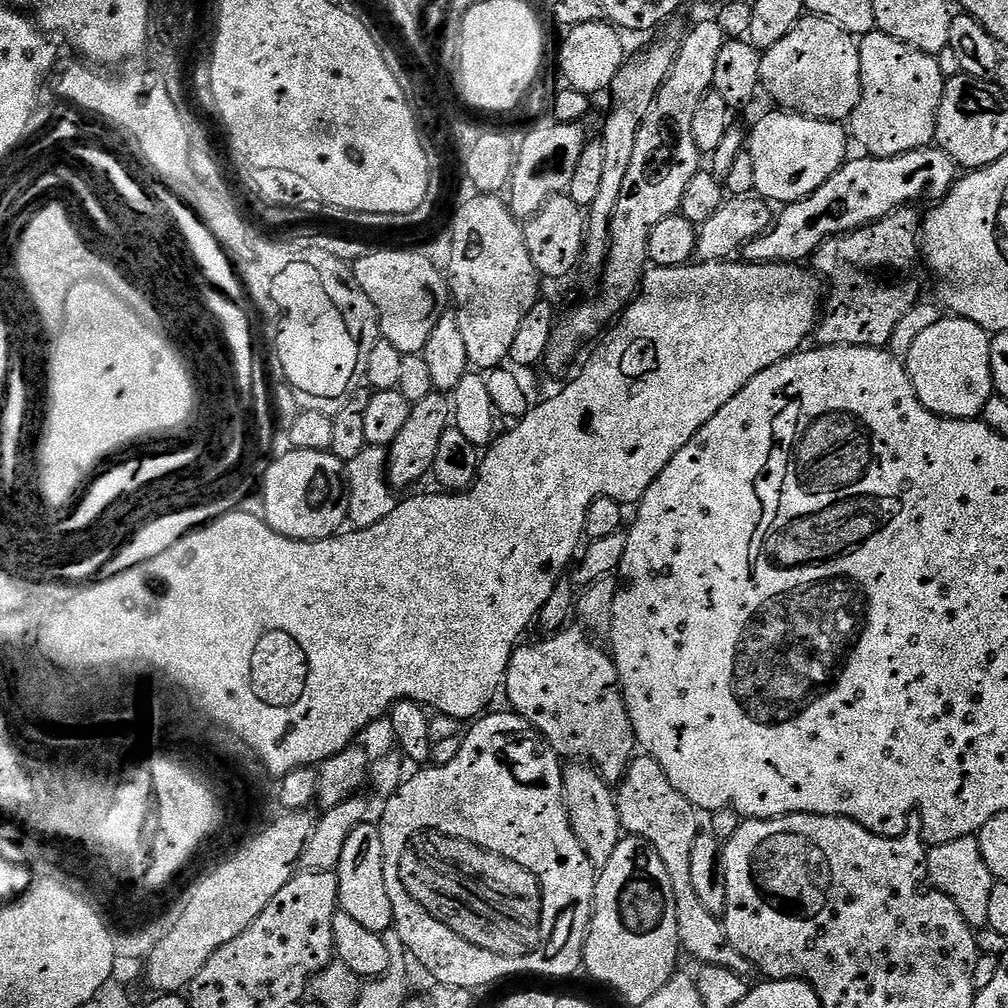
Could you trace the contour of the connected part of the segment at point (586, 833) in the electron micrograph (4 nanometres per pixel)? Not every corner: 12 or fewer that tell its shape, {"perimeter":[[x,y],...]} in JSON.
{"perimeter":[[587,762],[564,768],[568,821],[590,862],[622,838],[616,792]]}

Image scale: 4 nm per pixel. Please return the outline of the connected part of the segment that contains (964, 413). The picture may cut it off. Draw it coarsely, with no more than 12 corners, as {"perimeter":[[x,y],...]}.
{"perimeter":[[924,328],[906,355],[926,410],[974,420],[994,395],[989,333]]}

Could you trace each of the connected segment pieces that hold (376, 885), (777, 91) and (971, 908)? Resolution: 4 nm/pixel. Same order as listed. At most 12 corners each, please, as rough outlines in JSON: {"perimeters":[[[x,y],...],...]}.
{"perimeters":[[[380,829],[342,846],[339,911],[366,930],[393,927]],[[805,15],[761,55],[781,109],[847,121],[860,101],[860,45]],[[976,836],[928,848],[928,878],[987,925],[994,877]]]}

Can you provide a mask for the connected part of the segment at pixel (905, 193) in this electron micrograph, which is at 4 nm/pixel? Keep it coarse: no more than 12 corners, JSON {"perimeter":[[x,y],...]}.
{"perimeter":[[938,146],[849,159],[744,245],[754,264],[807,261],[830,238],[923,196],[958,165]]}

